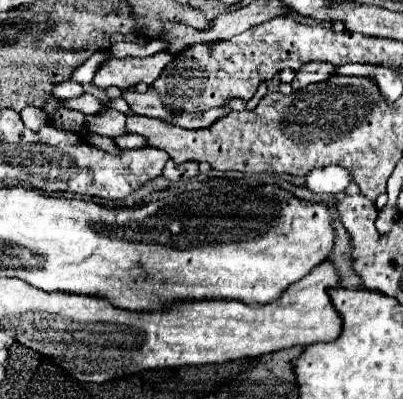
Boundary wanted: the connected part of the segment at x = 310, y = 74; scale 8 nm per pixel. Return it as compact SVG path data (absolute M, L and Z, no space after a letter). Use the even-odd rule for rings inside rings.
M311 62L311 64L305 64L301 70L297 70L297 76L295 80L291 82L295 90L307 86L309 82L321 82L321 80L327 80L329 76L333 76L337 73L337 66L331 66L331 64L323 64L323 62Z

